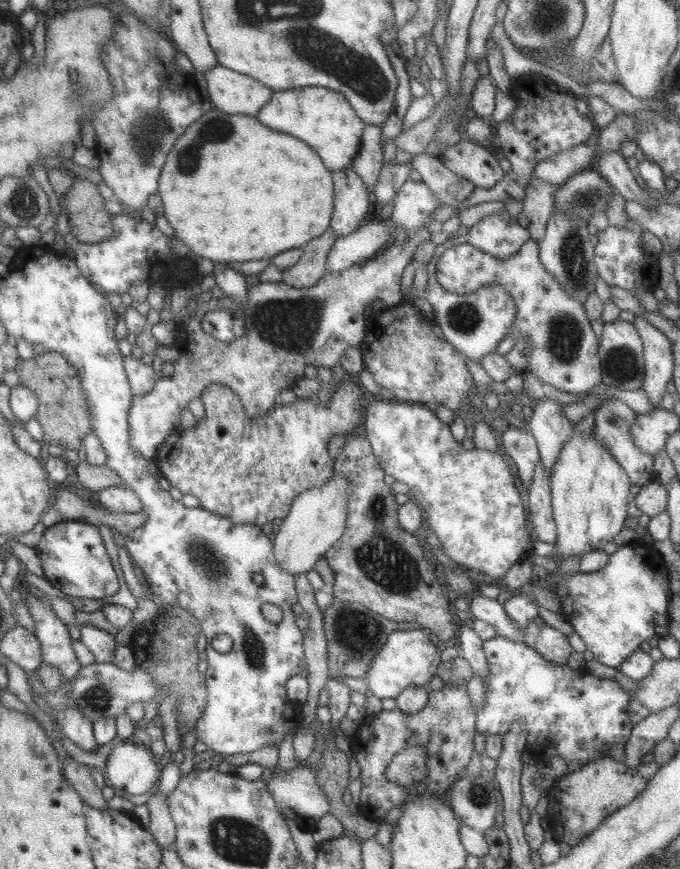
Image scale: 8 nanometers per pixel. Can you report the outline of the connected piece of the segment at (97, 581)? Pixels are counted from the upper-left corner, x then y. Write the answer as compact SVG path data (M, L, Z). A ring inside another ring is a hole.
M82 520L60 521L44 530L34 550L45 579L63 594L73 598L101 600L117 592L119 582L96 525Z

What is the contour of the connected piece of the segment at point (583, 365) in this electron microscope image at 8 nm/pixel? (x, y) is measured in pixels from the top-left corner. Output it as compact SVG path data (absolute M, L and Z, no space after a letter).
M530 239L521 246L517 253L507 257L507 259L497 259L486 253L481 253L477 248L463 244L450 247L443 252L437 265L435 265L435 278L437 284L447 292L453 294L469 294L481 286L501 286L515 306L515 321L508 332L509 336L514 338L515 342L521 336L527 336L531 344L531 353L529 353L528 365L525 366L525 372L536 376L538 380L559 390L562 395L573 396L573 399L581 394L588 394L601 383L600 360L598 359L598 344L593 331L591 331L589 319L585 315L585 308L575 299L567 297L565 291L557 285L557 281L543 269L539 263L538 244Z

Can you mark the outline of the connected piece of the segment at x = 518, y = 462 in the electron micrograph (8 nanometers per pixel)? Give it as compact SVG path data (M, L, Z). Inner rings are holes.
M506 425L502 427L500 449L505 451L505 457L513 460L517 474L521 480L523 490L528 490L529 483L532 481L535 465L540 462L536 440L528 433L527 429L517 429L516 427Z

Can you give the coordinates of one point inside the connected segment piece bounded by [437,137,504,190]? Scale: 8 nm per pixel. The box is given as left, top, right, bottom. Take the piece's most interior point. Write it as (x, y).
(465, 158)

